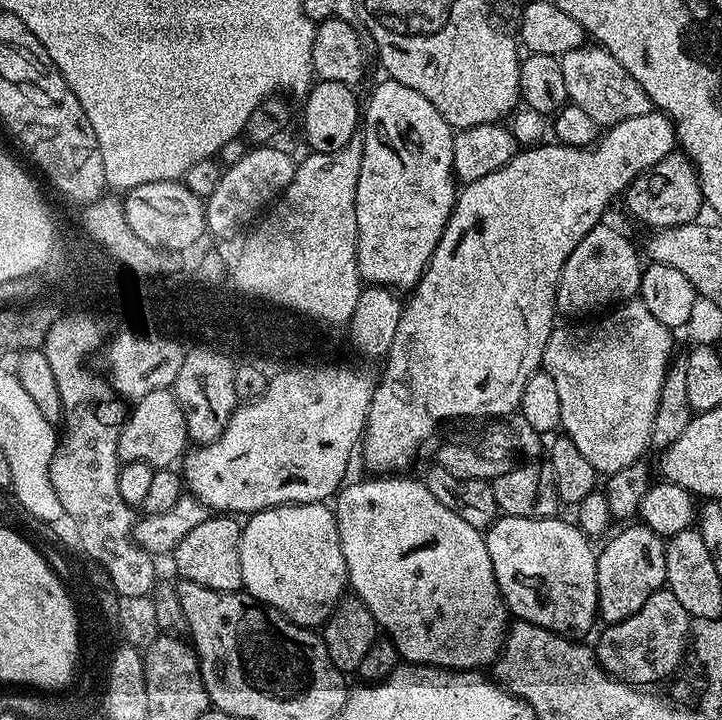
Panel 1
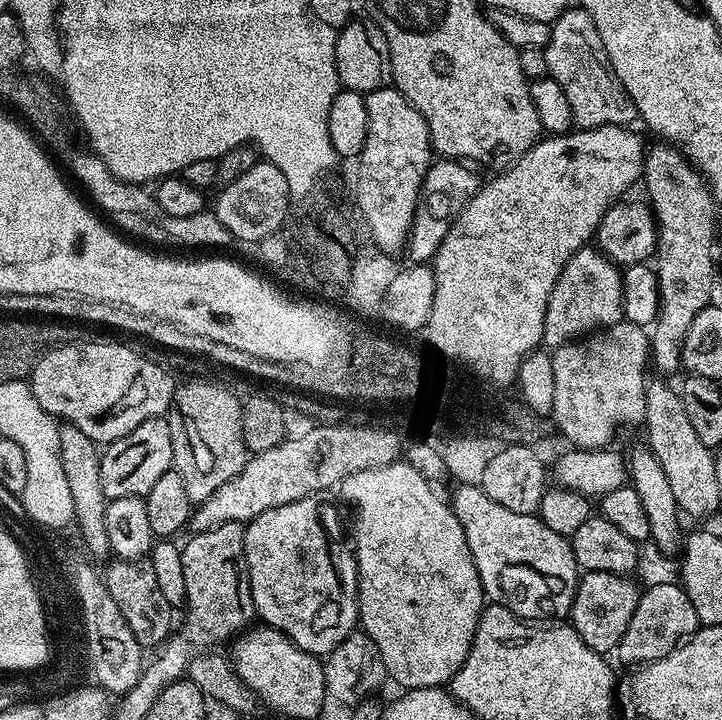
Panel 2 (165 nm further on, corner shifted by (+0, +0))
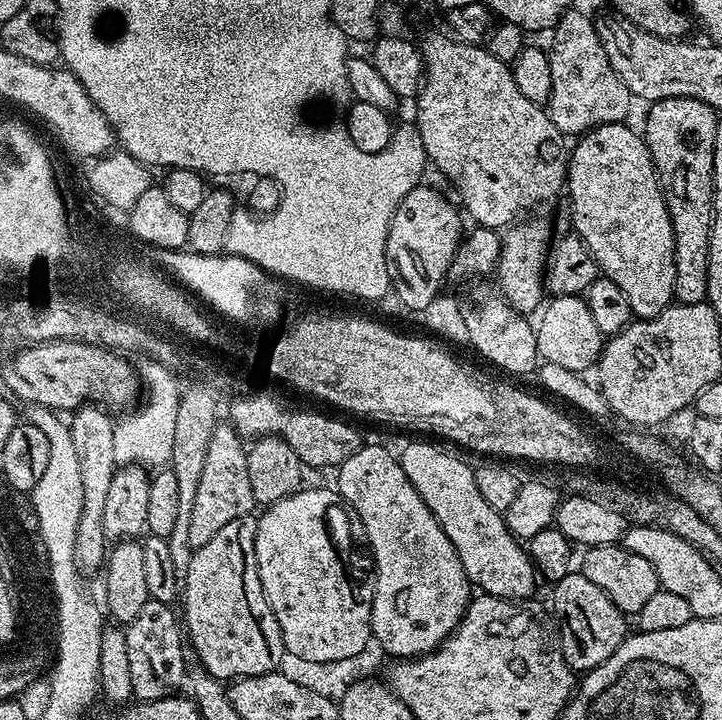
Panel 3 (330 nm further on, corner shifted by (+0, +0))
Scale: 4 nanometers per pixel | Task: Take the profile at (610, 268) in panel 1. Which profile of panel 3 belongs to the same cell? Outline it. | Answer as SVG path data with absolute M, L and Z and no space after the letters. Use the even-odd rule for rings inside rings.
M564 295L553 297L549 302L551 302L548 306L547 304L543 307L541 311L542 318L540 320L540 324L537 323L536 326L536 350L537 355L548 364L556 365L562 367L564 370L570 370L571 372L585 373L586 369L588 369L591 365L592 367L599 361L599 355L603 351L604 345L604 337L601 332L598 330L598 326L595 325L595 321L591 317L590 308L588 306L587 301L581 296L574 295Z

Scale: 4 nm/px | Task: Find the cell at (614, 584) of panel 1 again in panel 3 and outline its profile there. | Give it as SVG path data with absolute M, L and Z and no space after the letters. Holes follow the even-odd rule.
M569 570L566 578L555 581L551 588L550 608L558 625L560 645L566 662L577 674L597 668L630 635L625 614L607 596L605 590L590 582L579 570Z

